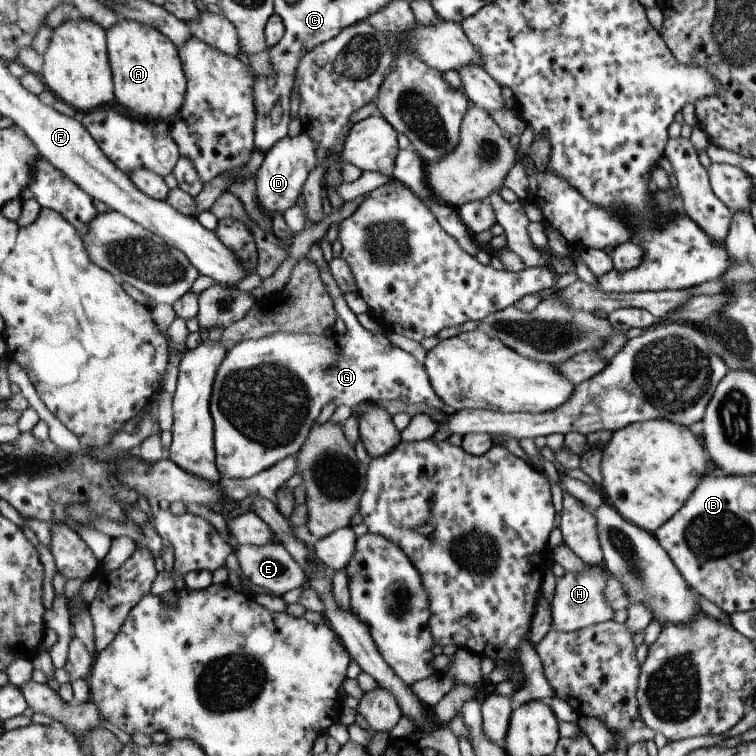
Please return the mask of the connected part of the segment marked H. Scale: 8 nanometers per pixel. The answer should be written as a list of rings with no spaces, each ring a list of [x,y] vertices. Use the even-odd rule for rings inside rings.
[[[591,565],[585,574],[565,572],[562,577],[557,578],[551,603],[553,630],[564,633],[575,632],[593,624],[607,622],[613,618],[615,610],[609,606],[607,594],[605,594],[611,574],[604,566],[599,567],[602,569],[597,570],[595,565]]]

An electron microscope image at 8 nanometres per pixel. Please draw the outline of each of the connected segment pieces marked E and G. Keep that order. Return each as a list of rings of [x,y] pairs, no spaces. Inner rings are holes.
[[[281,543],[269,544],[269,546],[257,546],[245,544],[237,546],[234,554],[241,566],[243,577],[249,580],[253,591],[260,591],[275,596],[285,596],[287,592],[302,588],[308,582],[307,573],[295,562],[291,556],[290,550]]]
[[[320,240],[313,242],[307,256],[317,264],[321,280],[335,302],[337,317],[345,325],[345,332],[336,339],[329,338],[328,335],[276,332],[259,340],[243,340],[229,352],[229,356],[219,366],[211,398],[216,461],[220,474],[225,478],[251,478],[275,466],[280,460],[285,460],[287,456],[297,455],[310,437],[321,410],[331,402],[339,406],[347,405],[352,410],[363,402],[393,402],[400,399],[411,404],[426,403],[439,410],[445,406],[443,399],[435,392],[435,387],[431,386],[425,362],[421,365],[415,356],[392,345],[393,342],[384,333],[373,334],[359,322],[359,318],[350,310],[345,294],[334,280],[329,264],[324,261],[319,245]]]

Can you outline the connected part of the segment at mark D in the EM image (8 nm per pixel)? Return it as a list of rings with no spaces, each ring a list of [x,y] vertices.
[[[300,132],[293,137],[282,138],[269,152],[267,158],[257,171],[257,196],[261,202],[261,208],[267,218],[273,218],[275,214],[284,215],[286,210],[293,208],[303,192],[303,186],[307,182],[307,176],[319,165],[317,162],[319,142],[311,138],[311,134]]]

